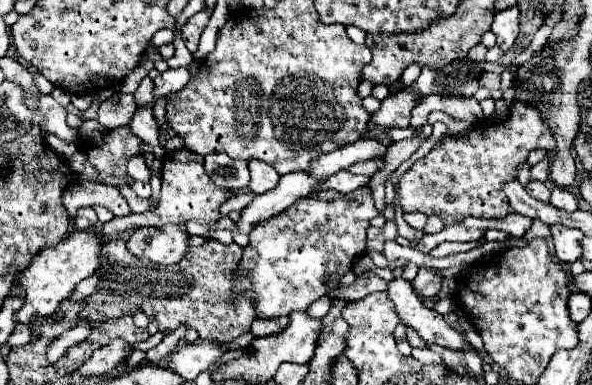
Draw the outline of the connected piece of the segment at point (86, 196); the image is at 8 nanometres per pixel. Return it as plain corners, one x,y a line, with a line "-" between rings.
75,179
65,189
63,205
65,205
67,215
69,215
69,229
67,229
65,237
75,231
75,215
81,207
103,205
117,217
131,213
127,199
119,193
119,189
109,187
109,185
101,185
101,183
95,183
95,181
85,181
85,179

